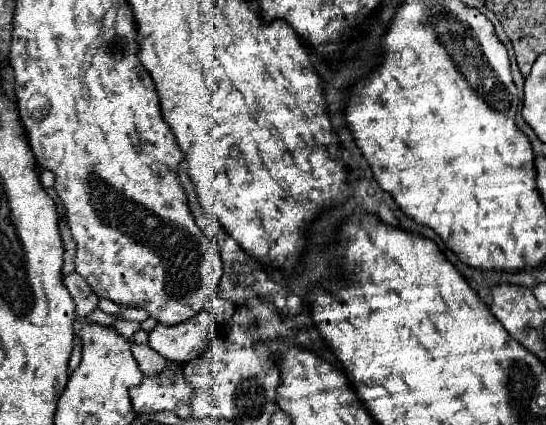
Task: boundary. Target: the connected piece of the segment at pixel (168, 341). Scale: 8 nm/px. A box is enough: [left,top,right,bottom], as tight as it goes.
[148,310,217,364]

